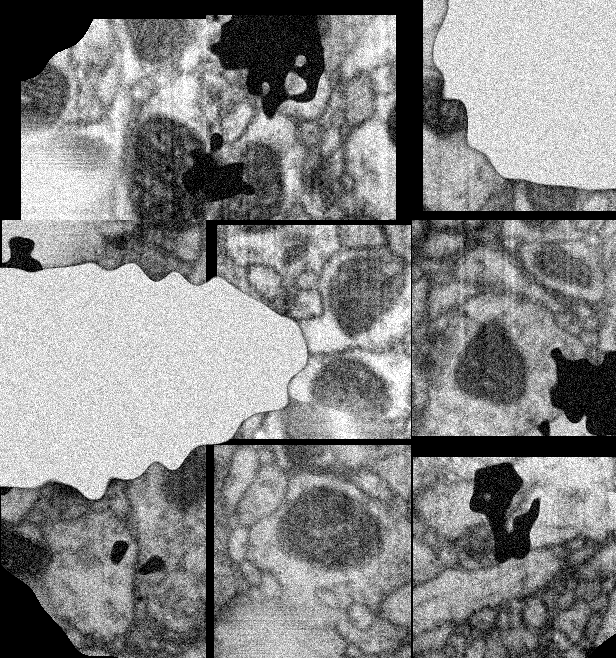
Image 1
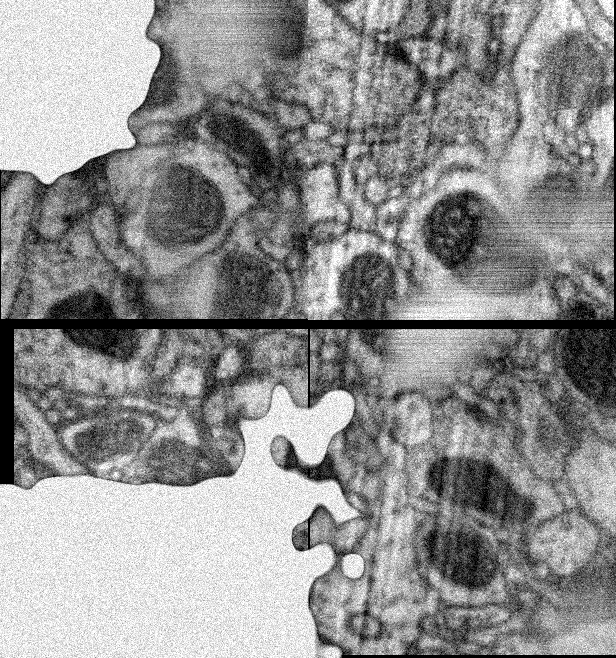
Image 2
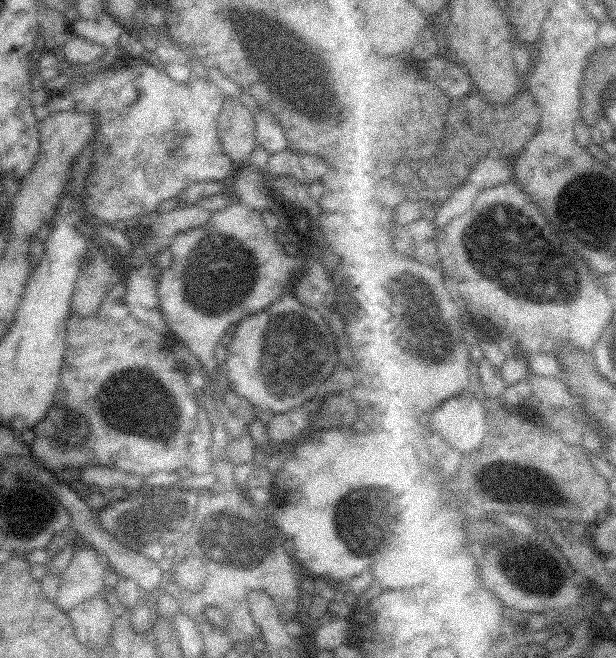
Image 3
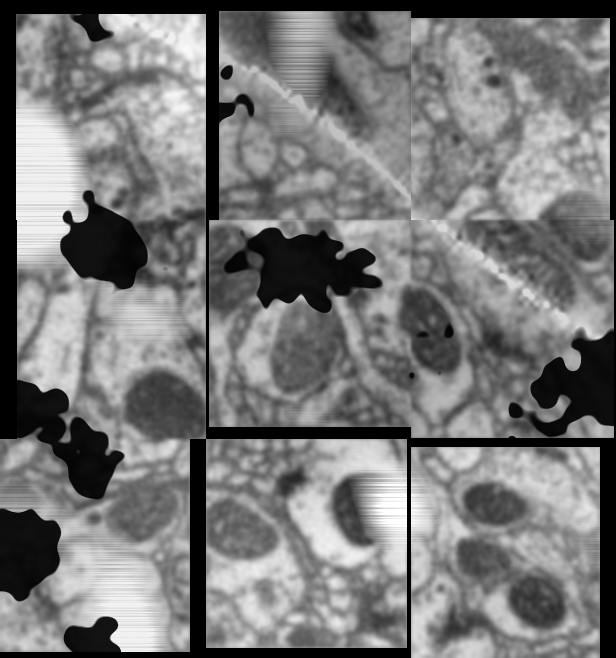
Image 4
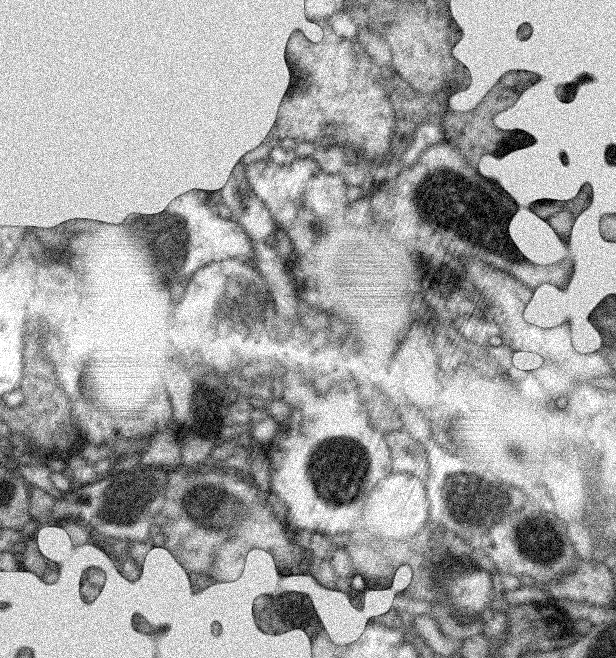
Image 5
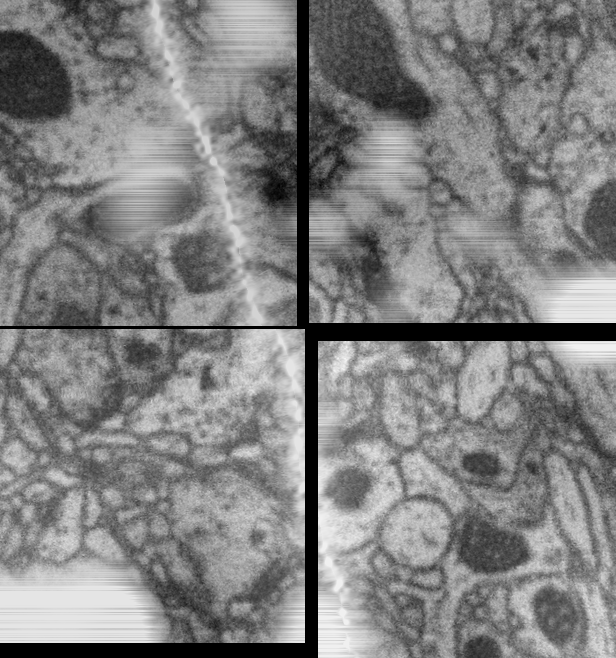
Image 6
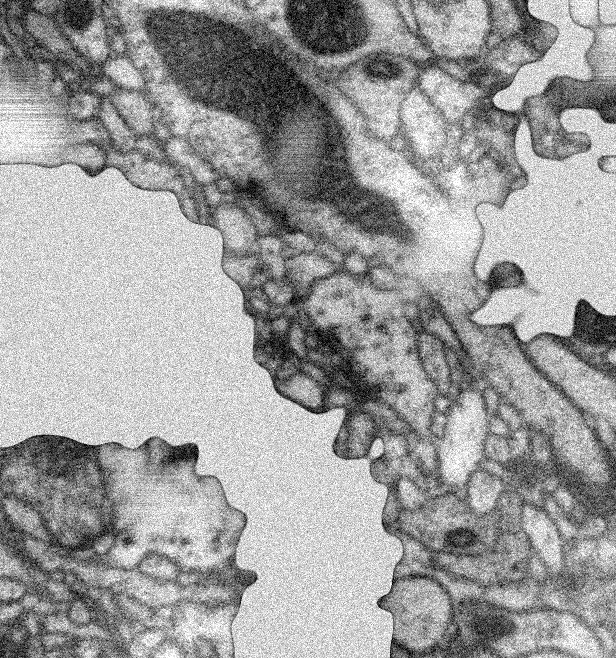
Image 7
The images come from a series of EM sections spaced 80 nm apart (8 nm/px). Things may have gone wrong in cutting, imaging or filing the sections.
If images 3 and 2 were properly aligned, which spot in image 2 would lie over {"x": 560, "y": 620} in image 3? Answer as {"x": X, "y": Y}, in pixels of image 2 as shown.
{"x": 489, "y": 620}

